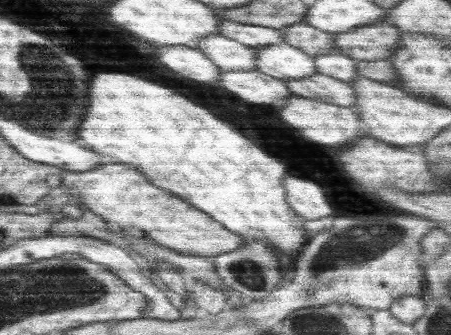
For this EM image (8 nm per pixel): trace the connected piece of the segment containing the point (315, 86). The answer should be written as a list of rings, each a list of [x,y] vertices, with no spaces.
[[[319,72],[302,78],[285,78],[285,85],[293,95],[323,100],[338,106],[353,106],[356,95],[349,82]]]

